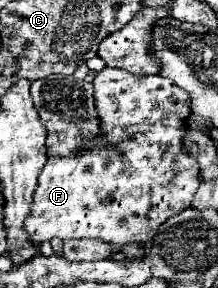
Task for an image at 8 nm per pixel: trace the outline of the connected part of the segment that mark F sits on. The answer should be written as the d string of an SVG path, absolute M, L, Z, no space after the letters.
M105 67L103 71L99 71L93 79L95 85L95 107L97 107L97 115L101 117L101 141L97 145L87 147L85 151L79 151L77 155L71 157L49 157L47 165L43 169L43 173L39 175L39 185L37 191L33 195L33 207L31 207L31 217L27 217L25 221L25 229L29 233L29 239L35 243L43 243L49 241L53 237L59 239L101 239L105 243L109 243L111 247L119 249L123 245L143 245L147 241L153 239L153 235L157 233L159 225L169 219L171 215L177 215L179 211L183 211L185 207L191 205L191 199L199 187L199 167L197 161L193 157L189 157L187 153L183 153L183 135L185 135L185 121L191 115L191 103L189 103L189 95L177 87L171 79L165 79L161 75L133 75L129 71L119 71L113 67Z

